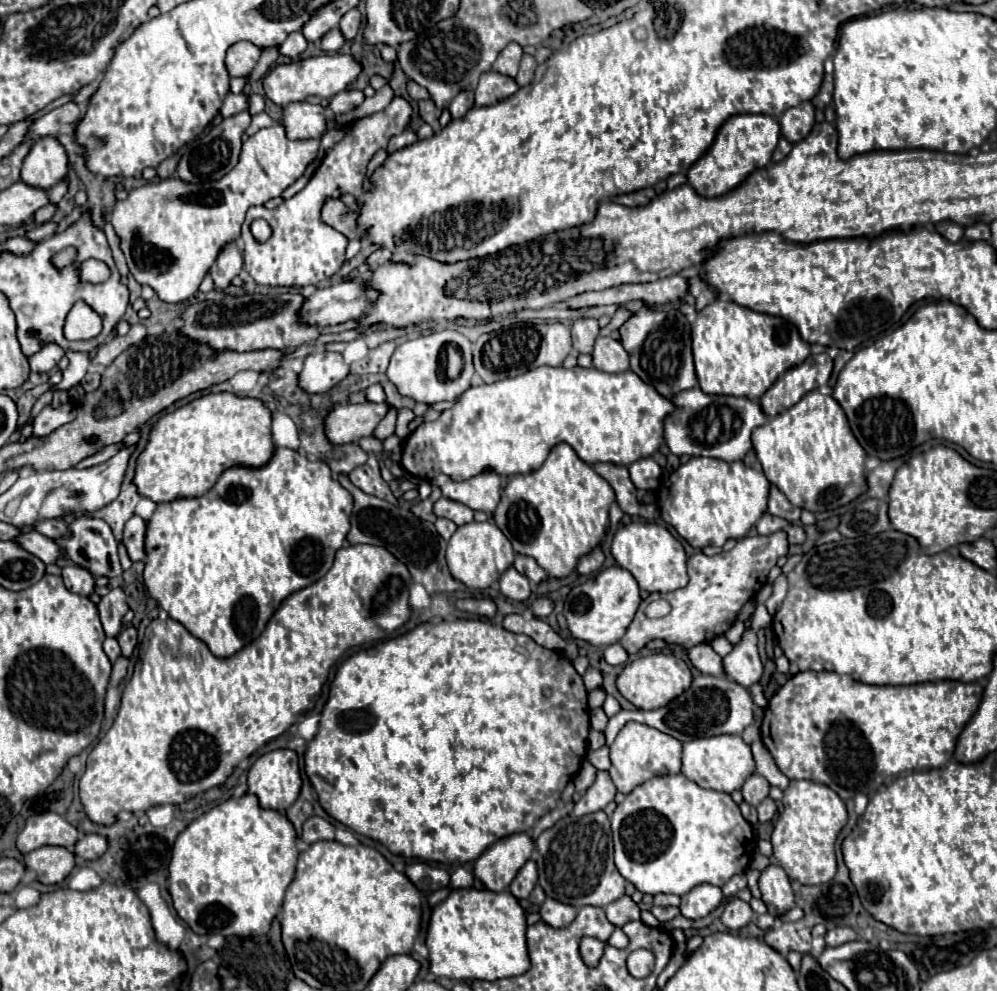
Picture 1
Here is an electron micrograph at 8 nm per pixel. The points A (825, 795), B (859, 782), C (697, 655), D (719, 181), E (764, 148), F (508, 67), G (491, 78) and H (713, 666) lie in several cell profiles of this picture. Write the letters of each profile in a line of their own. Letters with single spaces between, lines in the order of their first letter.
A
B
C H
D E
F
G

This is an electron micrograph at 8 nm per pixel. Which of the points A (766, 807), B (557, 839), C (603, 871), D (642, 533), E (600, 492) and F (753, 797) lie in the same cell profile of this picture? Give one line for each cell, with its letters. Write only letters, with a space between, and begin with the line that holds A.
A
B C
D
E
F

